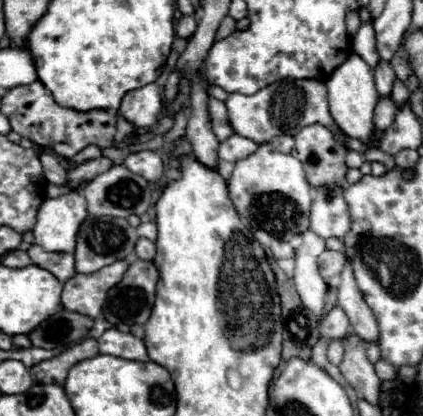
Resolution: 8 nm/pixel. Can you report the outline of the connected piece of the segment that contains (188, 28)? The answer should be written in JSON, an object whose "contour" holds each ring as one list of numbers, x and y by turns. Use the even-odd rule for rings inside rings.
{"contour":[[181,16,177,26,175,26,175,32,177,32,179,38,191,38,195,28,197,28,197,22,195,22,193,16]]}

